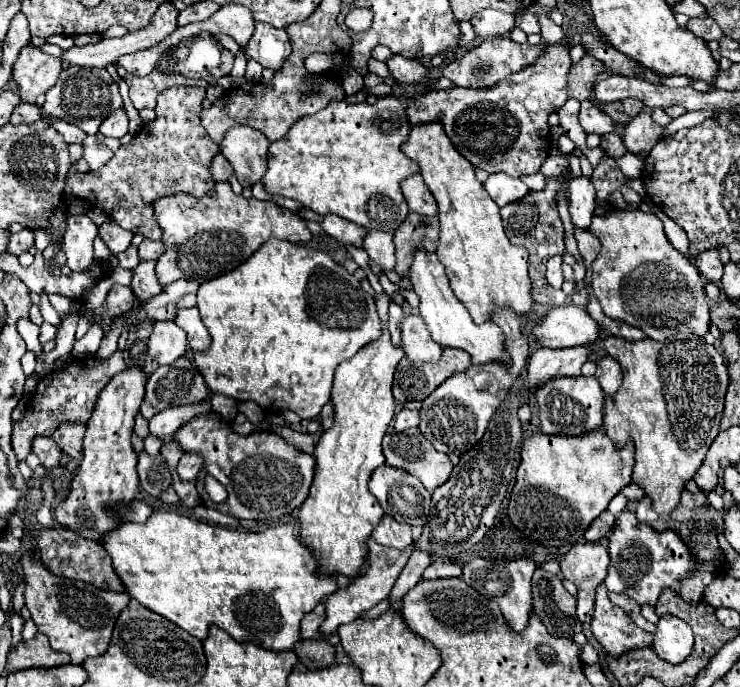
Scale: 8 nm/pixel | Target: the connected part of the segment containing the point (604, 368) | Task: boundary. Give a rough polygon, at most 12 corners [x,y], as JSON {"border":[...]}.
{"border":[[611,355],[597,363],[595,379],[605,395],[615,395],[621,371]]}

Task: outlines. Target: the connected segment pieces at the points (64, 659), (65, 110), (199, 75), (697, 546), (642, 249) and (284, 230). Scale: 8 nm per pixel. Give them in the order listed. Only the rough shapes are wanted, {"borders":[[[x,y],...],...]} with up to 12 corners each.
{"borders":[[[45,635],[19,643],[7,661],[9,671],[59,667],[67,653],[51,649]],[[59,77],[45,93],[47,115],[95,135],[123,107],[117,83],[75,87]],[[213,37],[181,41],[157,67],[217,81],[233,55]],[[683,491],[669,515],[643,497],[637,519],[677,531],[699,565],[721,557],[723,513],[705,495]],[[615,209],[591,287],[655,341],[709,331],[705,283],[659,217]],[[273,201],[155,205],[165,255],[157,281],[209,281],[265,241],[309,243]]]}

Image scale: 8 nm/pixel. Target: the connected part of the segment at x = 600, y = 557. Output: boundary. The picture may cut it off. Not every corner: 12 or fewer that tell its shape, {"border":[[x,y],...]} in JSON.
{"border":[[577,543],[561,573],[579,589],[577,617],[591,621],[595,587],[605,581],[603,545]]}

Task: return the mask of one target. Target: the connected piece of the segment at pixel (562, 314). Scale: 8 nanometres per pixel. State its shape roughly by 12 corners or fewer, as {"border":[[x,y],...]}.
{"border":[[553,307],[533,327],[549,349],[599,339],[599,323],[585,307]]}

